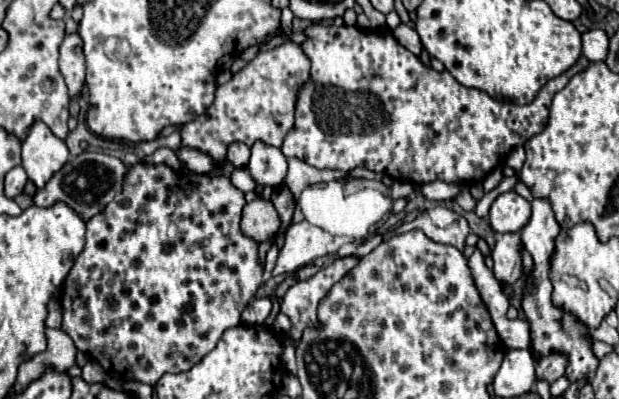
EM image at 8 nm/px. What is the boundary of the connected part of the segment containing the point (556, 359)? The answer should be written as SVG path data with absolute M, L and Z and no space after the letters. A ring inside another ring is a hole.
M550 352L536 366L536 376L548 382L554 382L566 372L566 364L568 364L568 358L564 352Z

